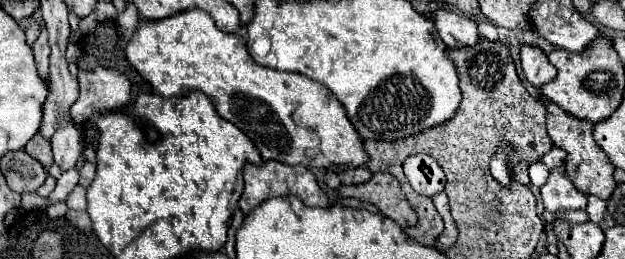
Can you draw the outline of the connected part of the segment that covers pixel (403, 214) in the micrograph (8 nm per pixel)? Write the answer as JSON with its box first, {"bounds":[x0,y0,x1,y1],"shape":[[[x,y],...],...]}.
{"bounds":[337,173,417,227],"shape":[[[375,173],[371,177],[371,181],[363,183],[363,185],[339,187],[337,197],[355,197],[355,199],[367,201],[367,203],[379,207],[381,213],[391,217],[401,227],[415,225],[415,221],[417,221],[417,215],[411,209],[405,195],[401,193],[397,179],[393,179],[389,173]]]}

